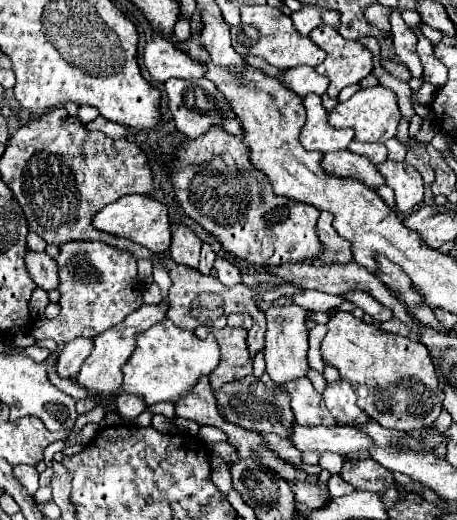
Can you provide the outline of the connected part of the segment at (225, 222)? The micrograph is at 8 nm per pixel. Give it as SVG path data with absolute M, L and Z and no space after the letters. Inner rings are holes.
M213 128L201 140L187 140L179 146L171 182L185 214L211 232L237 258L255 266L319 260L323 250L315 228L319 210L285 196L275 196L269 180L253 168L243 140L227 134L223 128Z

